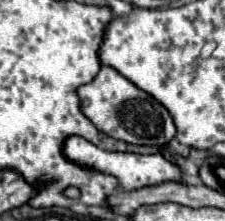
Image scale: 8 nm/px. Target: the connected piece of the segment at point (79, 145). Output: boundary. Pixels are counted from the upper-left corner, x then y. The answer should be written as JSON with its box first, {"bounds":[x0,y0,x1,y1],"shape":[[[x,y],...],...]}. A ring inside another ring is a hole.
{"bounds":[63,136,183,190],"shape":[[[69,136],[63,144],[63,154],[83,166],[83,168],[89,168],[89,170],[97,170],[97,172],[103,172],[103,174],[111,174],[117,178],[117,184],[119,188],[123,190],[139,190],[139,188],[145,188],[145,186],[155,186],[155,184],[161,184],[161,182],[169,182],[169,180],[175,180],[175,182],[181,182],[183,180],[183,172],[177,164],[173,164],[171,160],[167,160],[163,154],[133,154],[133,152],[109,152],[109,150],[103,150],[95,144],[91,144],[89,140],[81,138],[81,136]]]}

